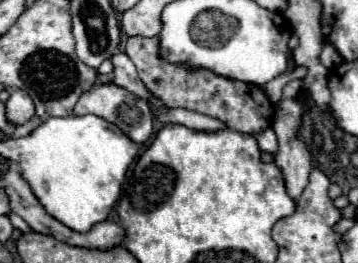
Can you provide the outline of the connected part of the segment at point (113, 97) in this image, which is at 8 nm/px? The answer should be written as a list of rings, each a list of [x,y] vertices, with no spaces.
[[[101,84],[101,86],[91,88],[89,92],[85,92],[85,94],[79,98],[79,102],[77,102],[77,106],[75,106],[73,112],[75,112],[77,116],[95,114],[95,116],[99,116],[99,118],[103,118],[103,120],[107,120],[107,122],[119,126],[119,130],[123,130],[123,134],[127,134],[133,142],[147,142],[149,136],[153,134],[153,126],[151,126],[151,122],[153,122],[153,112],[149,110],[147,102],[141,100],[139,96],[127,92],[125,88],[115,86],[115,84]]]

